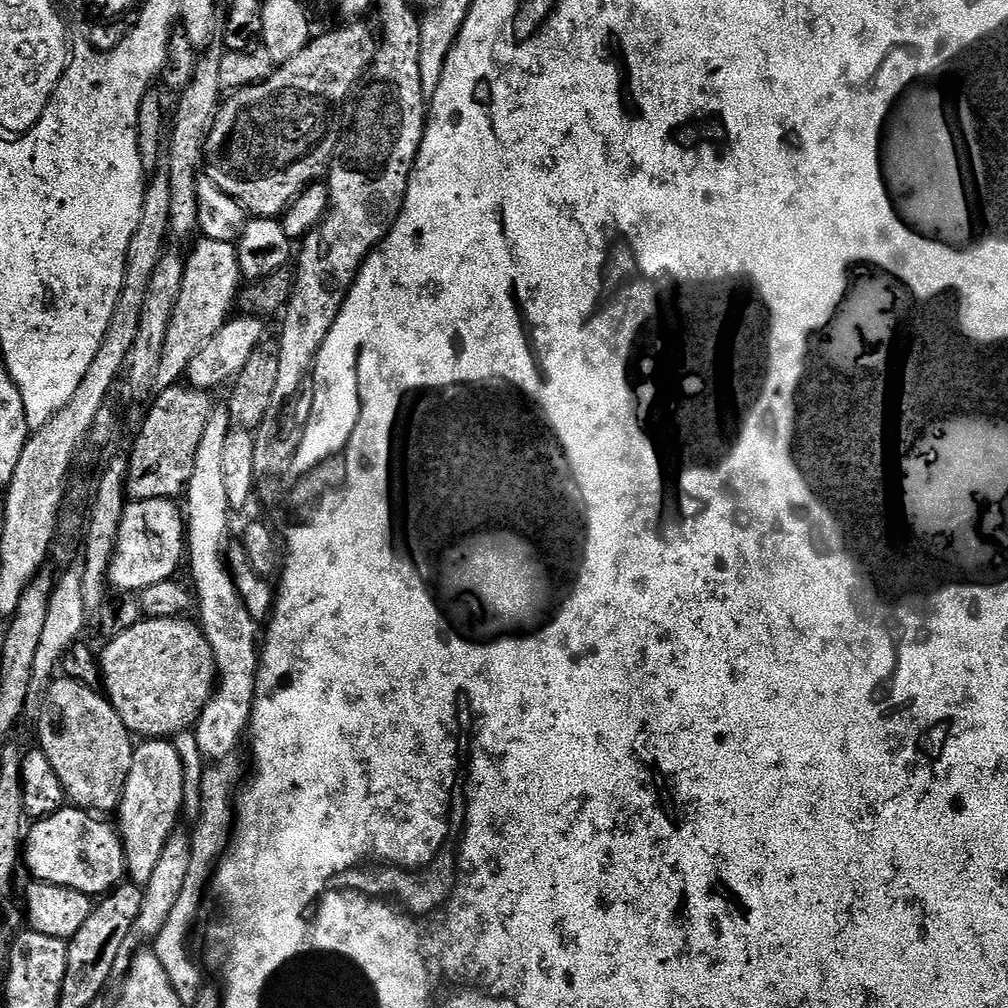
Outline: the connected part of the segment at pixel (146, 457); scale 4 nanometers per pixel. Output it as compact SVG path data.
M191 386L184 388L168 388L152 404L152 409L144 416L144 425L132 444L132 453L127 453L128 477L124 491L129 501L142 499L172 500L176 496L183 497L191 482L192 471L198 463L196 450L200 444L200 438L204 434L204 426L208 412L212 406L212 400L207 391Z

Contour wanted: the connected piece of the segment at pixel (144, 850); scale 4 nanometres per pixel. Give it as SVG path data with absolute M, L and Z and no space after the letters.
M150 738L139 743L134 749L132 768L116 809L116 828L123 842L125 869L133 883L148 884L165 843L175 831L183 805L183 765L173 743L164 738Z

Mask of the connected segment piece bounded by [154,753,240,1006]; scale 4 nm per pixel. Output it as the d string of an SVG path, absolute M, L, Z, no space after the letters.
M235 753L227 754L223 758L211 761L205 767L201 778L201 808L194 820L196 829L190 832L192 853L190 870L186 874L186 886L182 886L178 894L178 902L174 902L162 930L154 937L154 951L158 962L162 962L162 970L170 978L174 990L180 995L180 1001L186 1006L195 1005L202 987L200 968L196 965L191 950L188 949L188 939L192 936L192 927L195 926L196 915L200 912L200 899L204 896L204 888L206 892L217 860L223 855L230 840L234 822L232 793L235 789L234 780L240 772L238 757L239 755Z

